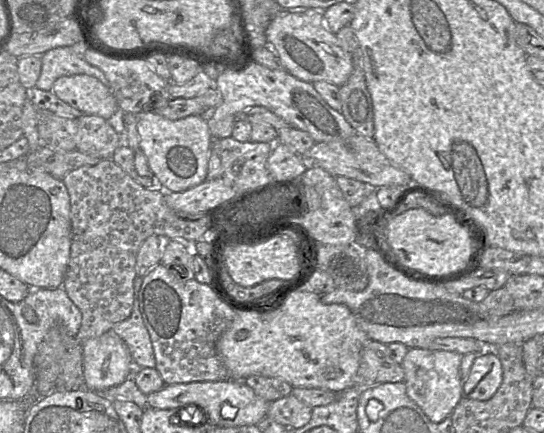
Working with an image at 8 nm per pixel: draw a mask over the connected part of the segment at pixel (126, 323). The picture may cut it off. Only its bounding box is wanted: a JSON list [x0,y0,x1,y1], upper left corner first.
[111,276,155,368]

